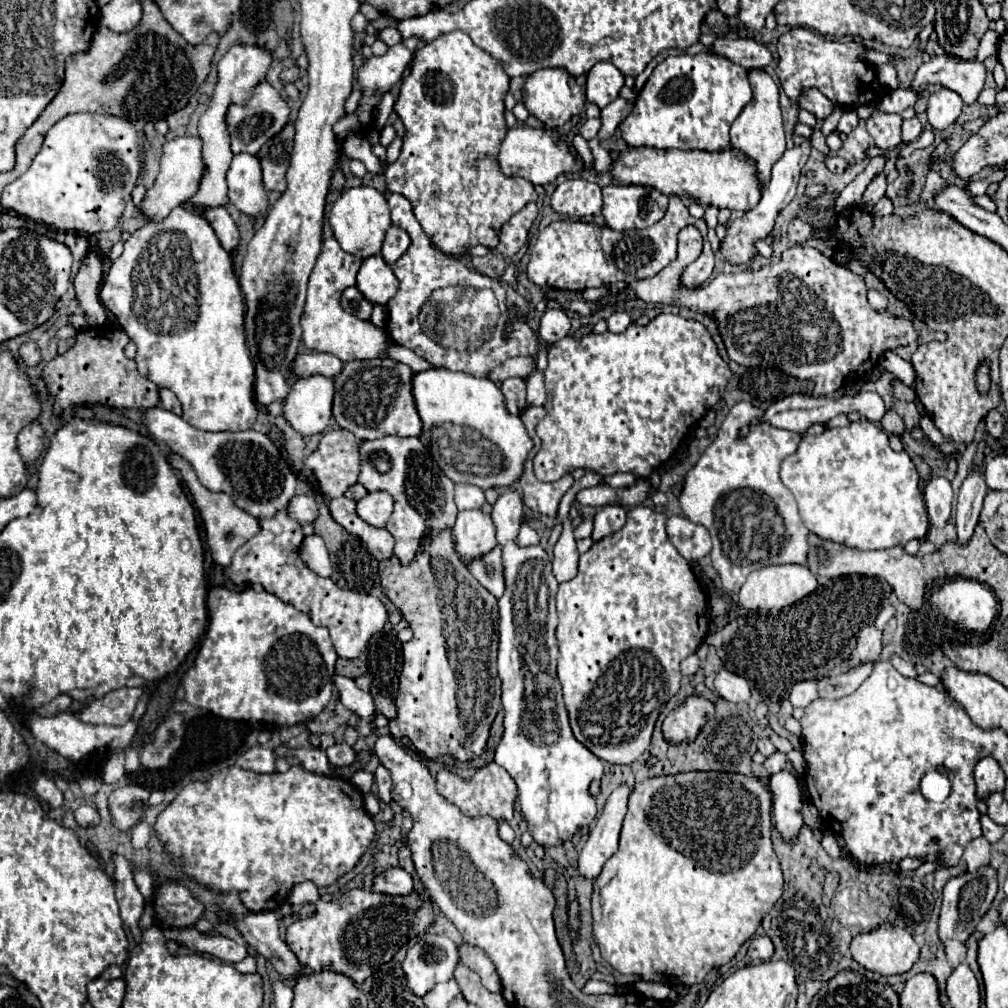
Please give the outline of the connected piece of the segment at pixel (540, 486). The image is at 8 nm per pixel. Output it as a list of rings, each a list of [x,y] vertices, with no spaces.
[[[526,458],[524,472],[520,476],[520,486],[524,490],[524,504],[530,510],[540,512],[544,516],[554,516],[562,496],[570,490],[572,484],[574,484],[574,478],[560,478],[558,482],[552,482],[552,484],[536,480],[532,472],[532,458]]]

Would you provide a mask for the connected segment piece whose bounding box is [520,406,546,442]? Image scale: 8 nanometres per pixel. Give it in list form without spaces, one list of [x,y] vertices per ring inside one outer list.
[[[528,406],[524,412],[522,412],[522,422],[526,426],[526,432],[528,436],[532,438],[532,442],[536,442],[536,424],[546,416],[546,410],[544,406]]]

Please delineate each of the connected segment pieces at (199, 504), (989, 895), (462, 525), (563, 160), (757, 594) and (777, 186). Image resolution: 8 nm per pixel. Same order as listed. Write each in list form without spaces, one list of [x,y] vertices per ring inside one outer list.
[[[170,454],[170,456],[168,456],[168,462],[170,462],[170,466],[172,466],[174,470],[178,470],[178,472],[182,474],[182,480],[186,482],[186,486],[188,486],[188,490],[190,490],[190,494],[192,494],[194,506],[198,508],[200,518],[204,520],[204,526],[206,526],[206,542],[208,542],[208,546],[210,546],[210,552],[212,552],[214,562],[220,564],[220,566],[228,566],[230,560],[232,560],[232,556],[234,556],[234,552],[236,552],[248,538],[252,538],[252,536],[258,532],[258,522],[256,522],[256,518],[250,516],[246,510],[238,508],[228,494],[224,494],[224,492],[214,494],[214,492],[210,492],[208,488],[204,488],[204,486],[198,482],[196,472],[192,470],[192,466],[190,466],[182,456]]]
[[[978,868],[976,872],[964,872],[950,878],[942,892],[942,910],[940,910],[940,940],[954,938],[966,942],[966,938],[976,930],[980,920],[978,912],[988,912],[994,896],[998,892],[998,876],[994,868]]]
[[[460,510],[456,516],[454,538],[458,552],[466,562],[490,552],[498,544],[496,526],[490,514],[484,514],[482,510]]]
[[[518,124],[506,132],[506,138],[500,144],[500,150],[496,154],[500,172],[510,178],[524,178],[532,182],[534,186],[546,186],[554,182],[564,172],[574,172],[584,168],[580,160],[576,160],[568,148],[562,144],[562,138],[552,130],[536,130],[526,124]]]
[[[786,564],[786,566],[768,566],[768,568],[760,568],[756,572],[752,572],[740,594],[738,594],[738,606],[744,610],[782,610],[786,606],[792,606],[794,602],[802,600],[804,596],[808,596],[810,592],[814,592],[818,588],[816,576],[800,564]]]
[[[804,138],[802,144],[786,150],[784,156],[774,164],[774,168],[772,168],[772,180],[770,180],[768,188],[762,192],[762,198],[760,198],[758,206],[752,208],[752,210],[748,210],[744,214],[744,218],[734,220],[734,224],[728,228],[728,236],[726,236],[726,240],[724,240],[724,244],[722,244],[720,250],[722,250],[722,254],[726,256],[726,260],[730,264],[746,264],[752,256],[756,256],[756,248],[752,246],[752,242],[758,240],[758,238],[764,238],[764,236],[768,236],[772,232],[776,216],[794,198],[796,186],[798,186],[798,178],[800,178],[800,172],[802,172],[804,164],[806,164],[808,156],[810,156],[810,150],[812,150],[810,138]]]

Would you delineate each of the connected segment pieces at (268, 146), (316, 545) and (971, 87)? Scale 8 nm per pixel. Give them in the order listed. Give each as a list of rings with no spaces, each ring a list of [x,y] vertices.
[[[288,124],[284,132],[274,136],[260,148],[256,158],[260,160],[262,174],[264,174],[264,188],[270,192],[284,192],[286,190],[286,170],[290,164],[290,152],[294,142],[294,126]]]
[[[316,534],[306,536],[300,546],[300,556],[312,568],[318,576],[330,576],[332,574],[332,562],[328,556],[328,550],[324,546],[324,540]]]
[[[936,56],[922,64],[910,84],[910,90],[918,90],[924,84],[938,84],[960,94],[964,104],[974,104],[984,88],[986,68],[978,60],[964,62],[952,60],[952,56]]]

